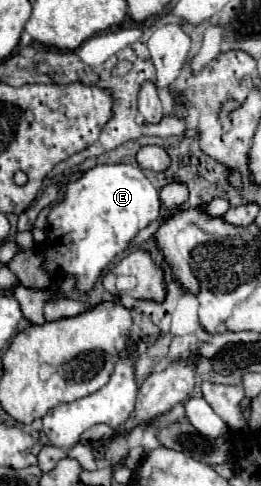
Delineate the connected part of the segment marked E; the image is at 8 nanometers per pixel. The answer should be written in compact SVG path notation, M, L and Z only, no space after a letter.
M106 164L106 166L94 166L86 170L78 180L68 182L64 200L54 206L48 214L46 226L46 240L38 246L38 252L46 258L44 266L52 272L54 278L64 278L68 274L74 274L78 278L78 290L86 292L94 286L102 270L124 250L128 250L128 242L150 222L156 222L160 218L160 198L158 190L152 186L152 182L142 174L138 166L132 164Z

